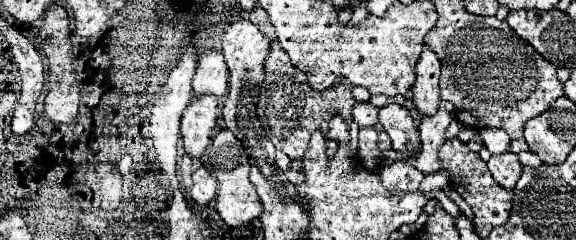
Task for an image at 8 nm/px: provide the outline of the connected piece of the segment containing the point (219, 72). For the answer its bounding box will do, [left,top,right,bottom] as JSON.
[192,51,228,97]

